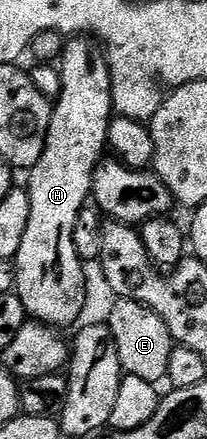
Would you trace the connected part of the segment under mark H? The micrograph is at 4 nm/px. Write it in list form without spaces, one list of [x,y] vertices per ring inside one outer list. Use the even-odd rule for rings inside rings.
[[[71,37],[62,49],[60,69],[62,95],[53,103],[54,115],[48,128],[46,147],[38,163],[28,172],[32,216],[28,216],[28,232],[24,232],[16,259],[16,293],[33,321],[55,328],[67,328],[81,316],[86,306],[86,274],[82,271],[85,270],[84,264],[78,258],[76,244],[72,244],[72,228],[76,228],[76,216],[91,197],[94,170],[107,153],[110,124],[116,111],[110,64],[103,47],[93,37]]]

